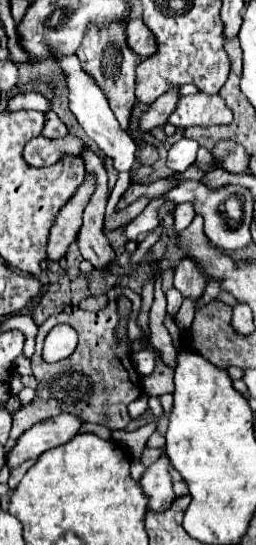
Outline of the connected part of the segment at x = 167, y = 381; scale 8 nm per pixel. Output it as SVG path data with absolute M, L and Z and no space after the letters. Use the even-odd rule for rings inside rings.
M160 353L156 357L156 369L154 369L154 373L150 373L148 377L142 379L142 387L144 387L144 391L150 397L174 391L174 369L170 369L168 365L164 365L164 359L160 357Z

